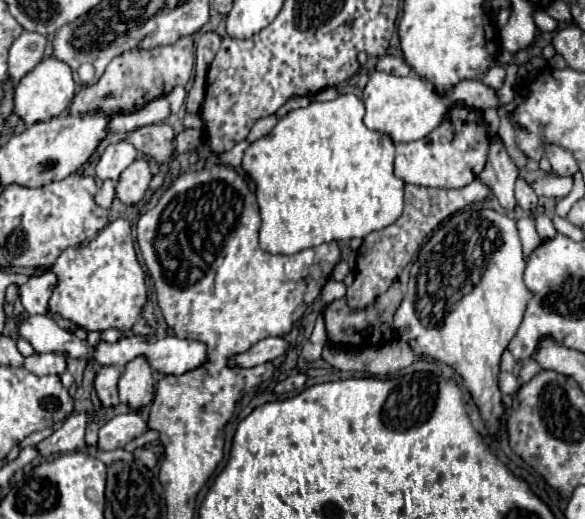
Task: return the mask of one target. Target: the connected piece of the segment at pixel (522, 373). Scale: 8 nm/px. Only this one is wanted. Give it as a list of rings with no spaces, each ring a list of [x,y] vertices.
[[[525,359],[523,363],[521,363],[521,369],[519,369],[519,375],[517,375],[517,379],[519,381],[529,381],[535,373],[539,373],[541,371],[541,367],[539,367],[539,363],[537,361],[533,361],[533,359]]]

